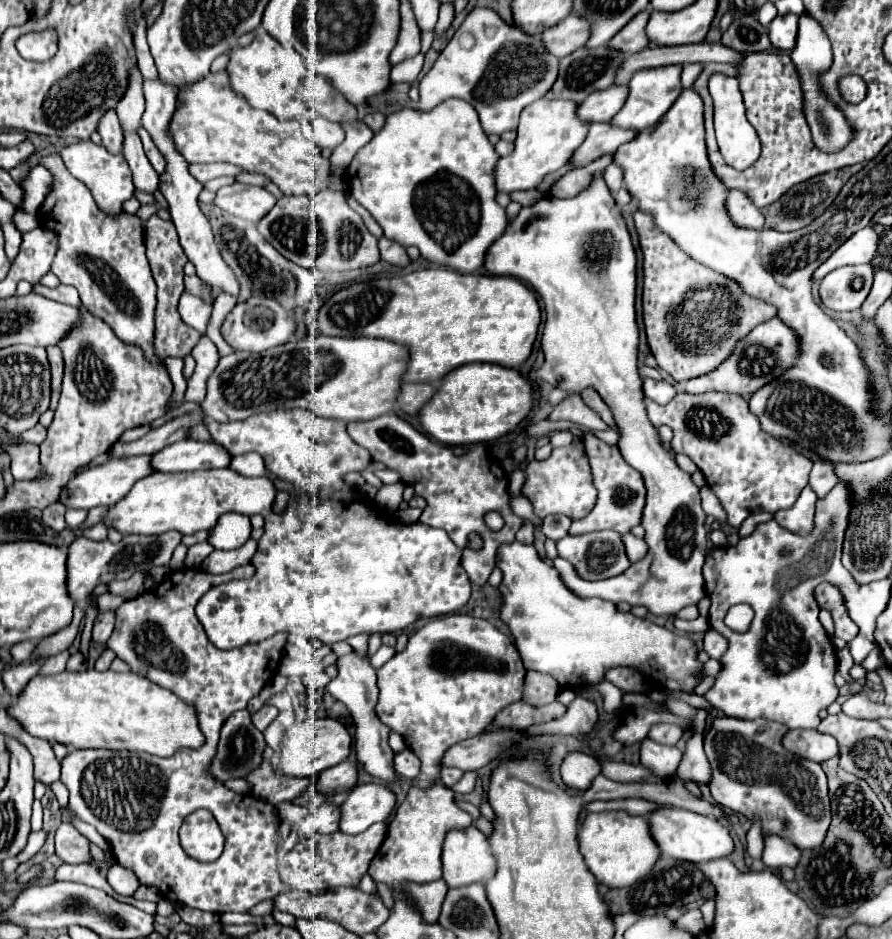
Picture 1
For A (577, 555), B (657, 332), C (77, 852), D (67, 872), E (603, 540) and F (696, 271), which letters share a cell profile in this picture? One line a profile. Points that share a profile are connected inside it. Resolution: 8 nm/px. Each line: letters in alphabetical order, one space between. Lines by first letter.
A E
B F
C
D

